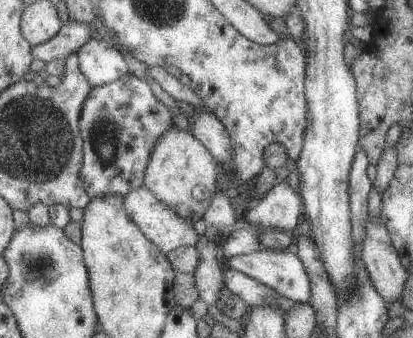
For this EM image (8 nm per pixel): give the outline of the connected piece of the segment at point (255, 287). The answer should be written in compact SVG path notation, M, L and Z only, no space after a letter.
M224 267L223 271L224 286L235 296L238 296L248 308L253 306L263 306L263 304L271 304L271 306L279 306L286 315L289 308L295 304L283 296L279 296L275 290L271 290L269 286L264 286L261 282L242 274L241 272Z

